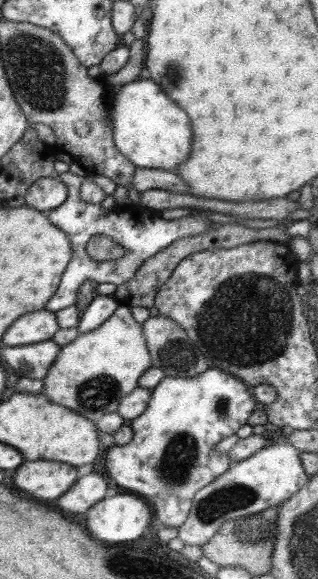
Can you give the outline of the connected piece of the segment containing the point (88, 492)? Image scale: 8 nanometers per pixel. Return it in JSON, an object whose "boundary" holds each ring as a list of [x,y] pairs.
{"boundary":[[[88,474],[78,478],[63,495],[58,498],[58,506],[72,514],[84,514],[106,496],[106,480],[100,474]]]}

